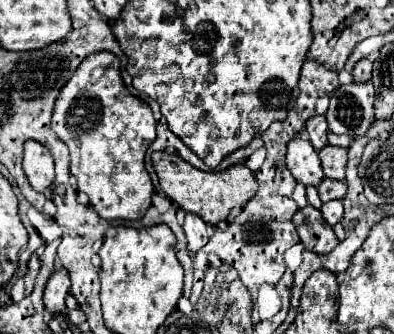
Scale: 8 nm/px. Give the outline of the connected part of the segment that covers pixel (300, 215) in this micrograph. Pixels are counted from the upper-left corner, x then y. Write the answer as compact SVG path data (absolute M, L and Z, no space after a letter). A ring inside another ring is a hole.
M311 205L299 209L293 217L293 223L295 223L295 229L301 237L301 243L309 251L315 251L319 255L327 255L339 243L333 229L325 223L321 213Z

